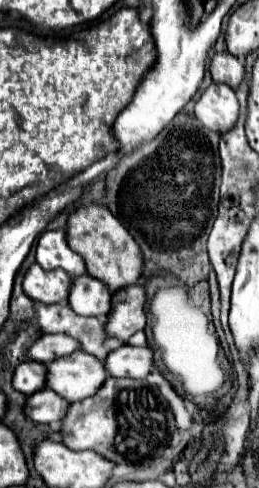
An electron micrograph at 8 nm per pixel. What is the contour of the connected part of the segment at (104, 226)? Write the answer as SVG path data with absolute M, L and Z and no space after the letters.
M87 204L77 208L73 214L69 214L65 232L67 232L67 244L85 260L87 272L93 278L101 280L103 284L111 286L111 290L121 290L123 286L139 280L143 270L141 250L133 240L133 236L125 230L125 226L121 226L121 222L113 218L107 206Z

